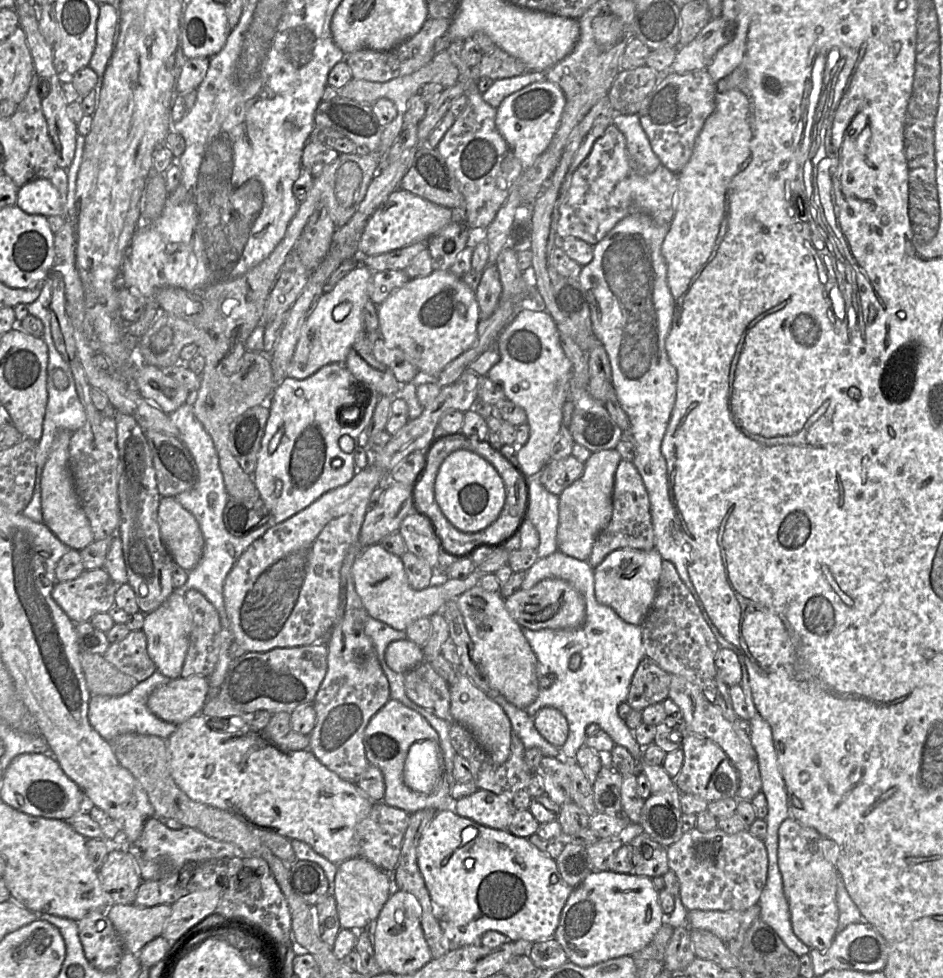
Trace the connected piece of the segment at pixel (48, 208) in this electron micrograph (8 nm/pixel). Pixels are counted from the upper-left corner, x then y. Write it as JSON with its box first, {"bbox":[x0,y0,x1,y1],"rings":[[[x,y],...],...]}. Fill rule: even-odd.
{"bbox":[15,179,65,214],"rings":[[[33,179],[18,187],[15,204],[28,214],[65,214],[63,197],[49,179]]]}

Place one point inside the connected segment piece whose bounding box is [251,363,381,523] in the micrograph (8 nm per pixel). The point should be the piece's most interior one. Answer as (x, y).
(299, 460)

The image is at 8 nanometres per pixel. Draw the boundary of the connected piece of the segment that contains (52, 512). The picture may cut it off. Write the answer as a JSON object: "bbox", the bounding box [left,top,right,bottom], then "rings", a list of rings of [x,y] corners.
{"bbox":[41,431,95,550],"rings":[[[59,431],[41,475],[43,523],[69,549],[82,550],[95,541],[90,523],[82,509],[69,468],[69,444],[73,432]]]}

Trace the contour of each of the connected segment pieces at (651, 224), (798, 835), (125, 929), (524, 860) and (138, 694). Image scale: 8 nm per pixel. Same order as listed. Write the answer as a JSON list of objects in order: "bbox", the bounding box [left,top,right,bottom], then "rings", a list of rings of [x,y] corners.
[{"bbox":[579,212,740,655],"rings":[[[643,212],[631,213],[619,221],[600,242],[593,246],[593,259],[589,264],[582,266],[579,282],[590,307],[594,334],[603,344],[609,357],[617,398],[630,420],[629,436],[624,437],[630,437],[636,446],[636,454],[632,463],[641,475],[648,493],[654,531],[654,548],[663,560],[669,560],[674,564],[680,579],[694,597],[719,646],[730,649],[738,655],[740,652],[737,648],[719,633],[690,580],[688,565],[691,562],[691,546],[682,531],[670,498],[667,465],[661,450],[662,440],[675,404],[677,385],[676,370],[666,350],[666,341],[671,330],[675,308],[667,278],[668,265],[662,253],[662,244],[669,228],[668,225],[657,224]]]},{"bbox":[778,817,839,950],"rings":[[[788,817],[778,830],[778,866],[789,905],[792,930],[811,949],[827,950],[836,933],[839,911],[836,902],[837,869],[823,851],[823,837],[815,829]]]},{"bbox":[106,904,172,954],"rings":[[[112,904],[106,915],[111,920],[125,951],[138,954],[152,939],[160,936],[172,913],[170,904],[152,907],[131,904]]]},{"bbox":[417,806,574,949],"rings":[[[453,806],[436,812],[422,832],[417,847],[417,862],[437,909],[437,919],[451,940],[451,949],[481,944],[481,937],[488,930],[504,934],[509,941],[533,943],[553,938],[562,909],[574,889],[563,880],[556,860],[531,844],[527,838],[461,817],[453,810]]]},{"bbox":[87,670,177,742],"rings":[[[156,670],[149,678],[138,682],[124,695],[91,696],[87,713],[91,727],[107,742],[126,733],[152,735],[167,740],[175,732],[177,725],[165,722],[151,713],[147,707],[147,700],[155,689],[169,683],[170,680]]]}]

